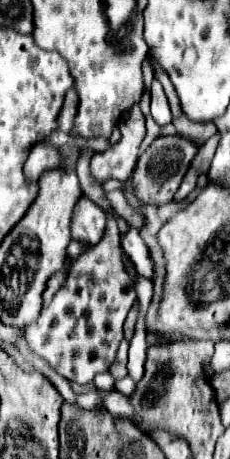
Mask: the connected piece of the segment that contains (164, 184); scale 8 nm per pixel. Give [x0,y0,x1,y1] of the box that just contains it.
[133,137,197,205]

